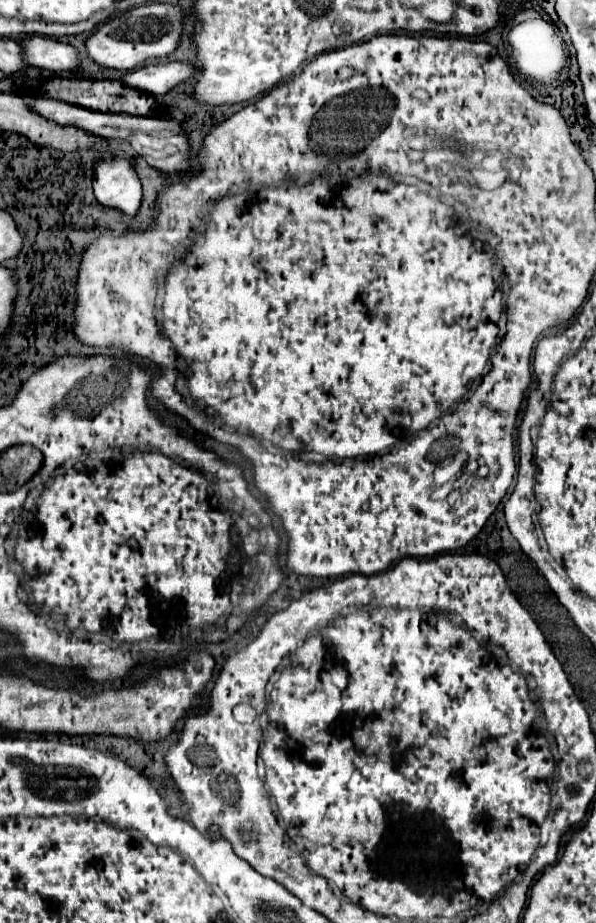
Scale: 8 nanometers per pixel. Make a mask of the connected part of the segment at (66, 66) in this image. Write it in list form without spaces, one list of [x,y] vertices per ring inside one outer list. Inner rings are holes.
[[[25,37],[17,41],[23,51],[23,59],[37,69],[47,69],[51,73],[73,71],[77,67],[77,51],[71,45],[59,43],[51,37]]]

